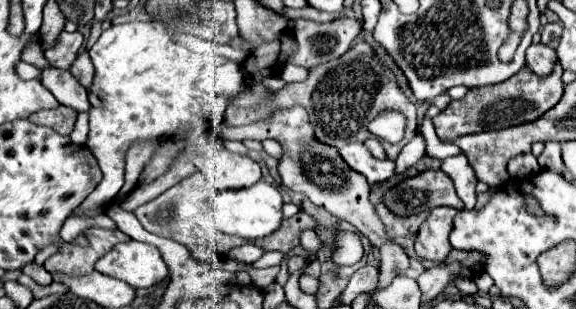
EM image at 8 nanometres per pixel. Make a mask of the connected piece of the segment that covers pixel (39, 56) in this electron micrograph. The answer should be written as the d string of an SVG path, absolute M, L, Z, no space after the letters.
M31 40L32 44L29 44L29 48L25 48L25 52L23 52L23 62L29 62L29 64L33 64L33 66L37 66L39 70L43 70L43 68L51 68L51 64L49 64L49 60L43 56L43 50L41 50L41 46L39 46L36 40Z

